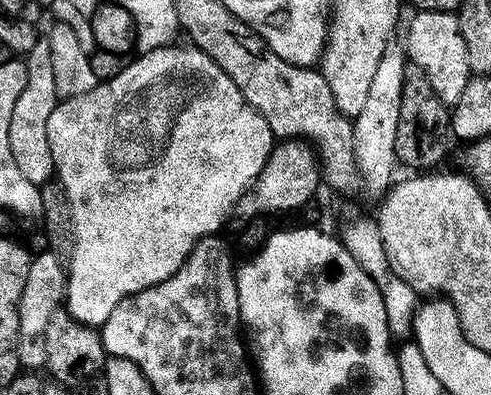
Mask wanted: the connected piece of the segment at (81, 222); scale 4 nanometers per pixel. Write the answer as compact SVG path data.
M162 46L152 48L149 52L141 52L138 60L130 59L126 68L115 78L98 82L93 90L79 94L78 97L62 99L55 110L51 110L51 118L47 118L47 146L51 146L55 176L66 191L74 222L74 252L67 260L63 304L69 315L74 316L80 324L99 326L107 322L107 318L111 318L111 310L115 310L115 306L119 306L123 298L134 296L135 293L147 290L175 275L199 241L220 233L217 231L231 220L233 207L253 185L259 170L263 170L275 143L271 126L267 126L267 118L263 118L263 114L249 105L247 98L243 98L243 94L239 92L239 86L235 86L235 82L227 78L225 71L202 48L169 47Z

